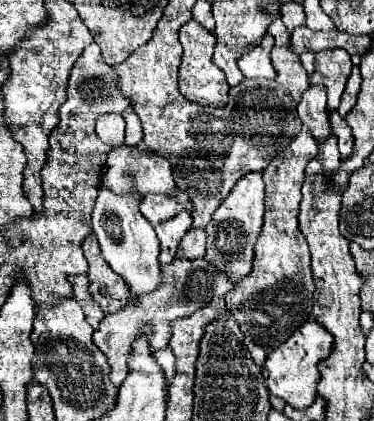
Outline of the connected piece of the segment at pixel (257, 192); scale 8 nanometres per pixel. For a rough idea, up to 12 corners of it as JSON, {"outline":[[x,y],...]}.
{"outline":[[249,172],[207,224],[205,258],[251,272],[265,184]]}

